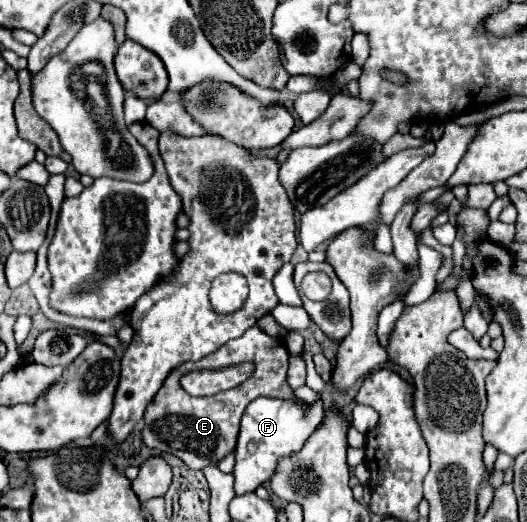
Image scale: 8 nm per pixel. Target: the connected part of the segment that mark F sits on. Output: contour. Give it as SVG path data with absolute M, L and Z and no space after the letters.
M318 396L316 402L294 402L294 400L280 400L280 398L256 398L248 404L240 434L236 442L236 464L234 464L234 492L248 494L254 492L262 482L266 482L280 456L288 456L298 452L306 438L320 426L324 416L322 398Z

